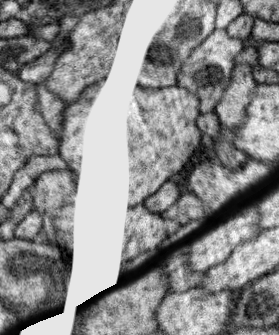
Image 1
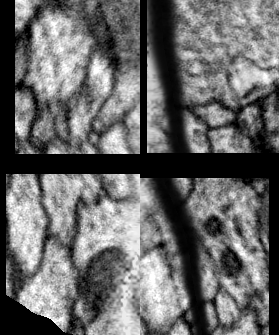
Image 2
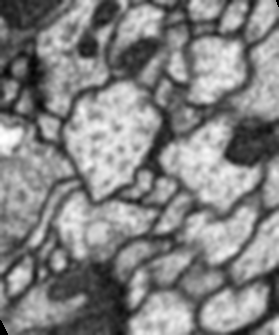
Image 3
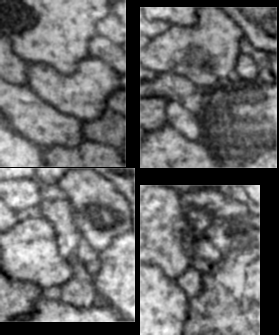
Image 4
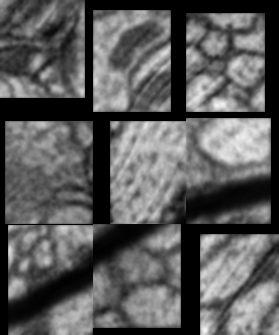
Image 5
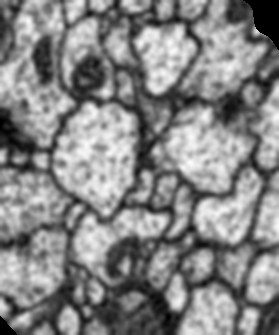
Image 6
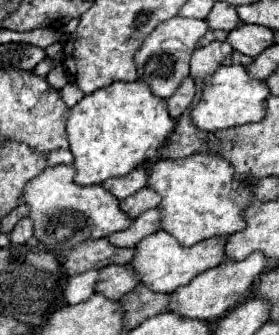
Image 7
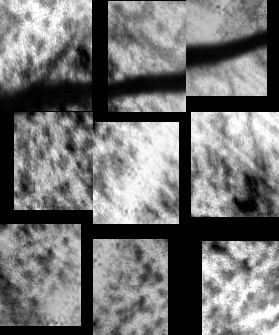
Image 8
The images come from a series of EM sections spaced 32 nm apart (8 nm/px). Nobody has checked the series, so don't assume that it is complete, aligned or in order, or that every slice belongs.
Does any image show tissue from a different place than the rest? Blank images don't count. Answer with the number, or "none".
8

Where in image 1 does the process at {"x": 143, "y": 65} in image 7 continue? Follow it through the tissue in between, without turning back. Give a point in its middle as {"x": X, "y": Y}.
{"x": 210, "y": 71}

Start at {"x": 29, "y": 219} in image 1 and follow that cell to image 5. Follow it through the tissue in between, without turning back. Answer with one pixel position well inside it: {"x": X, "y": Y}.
{"x": 44, "y": 257}

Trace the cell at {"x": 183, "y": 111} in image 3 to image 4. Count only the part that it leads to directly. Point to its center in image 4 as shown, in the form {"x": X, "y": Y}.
{"x": 77, "y": 291}

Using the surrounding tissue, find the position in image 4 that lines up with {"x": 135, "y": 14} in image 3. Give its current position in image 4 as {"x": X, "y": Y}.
{"x": 86, "y": 175}

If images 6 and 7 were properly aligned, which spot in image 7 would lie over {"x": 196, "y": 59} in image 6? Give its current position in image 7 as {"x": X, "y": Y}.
{"x": 254, "y": 125}

